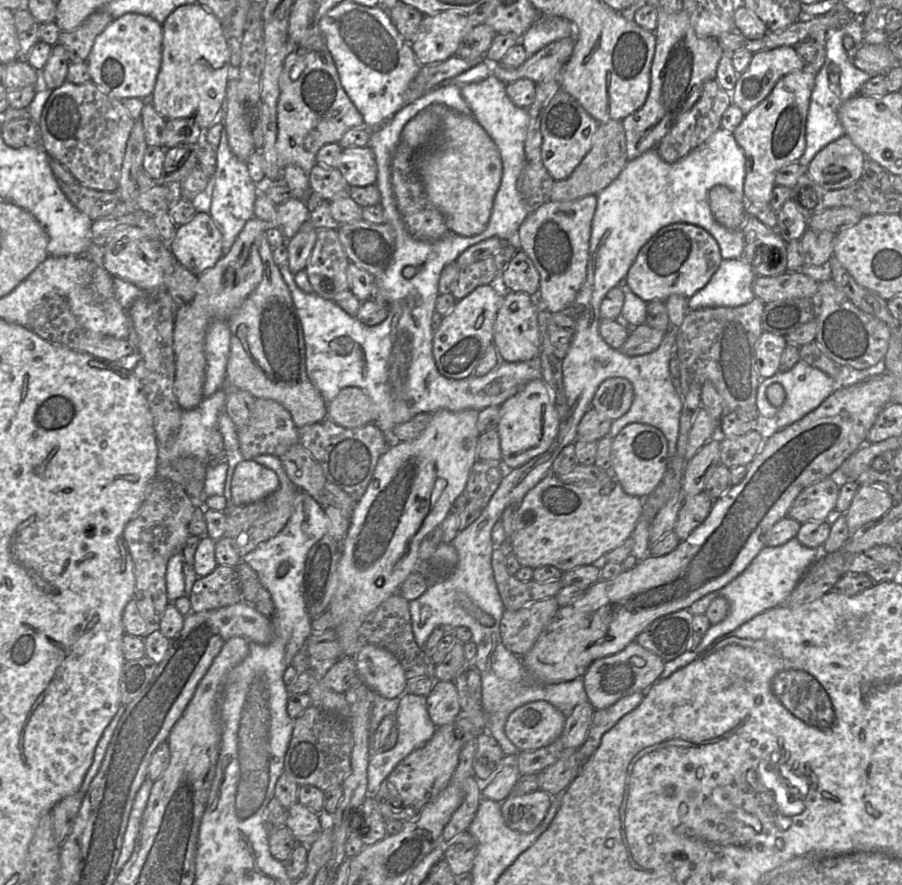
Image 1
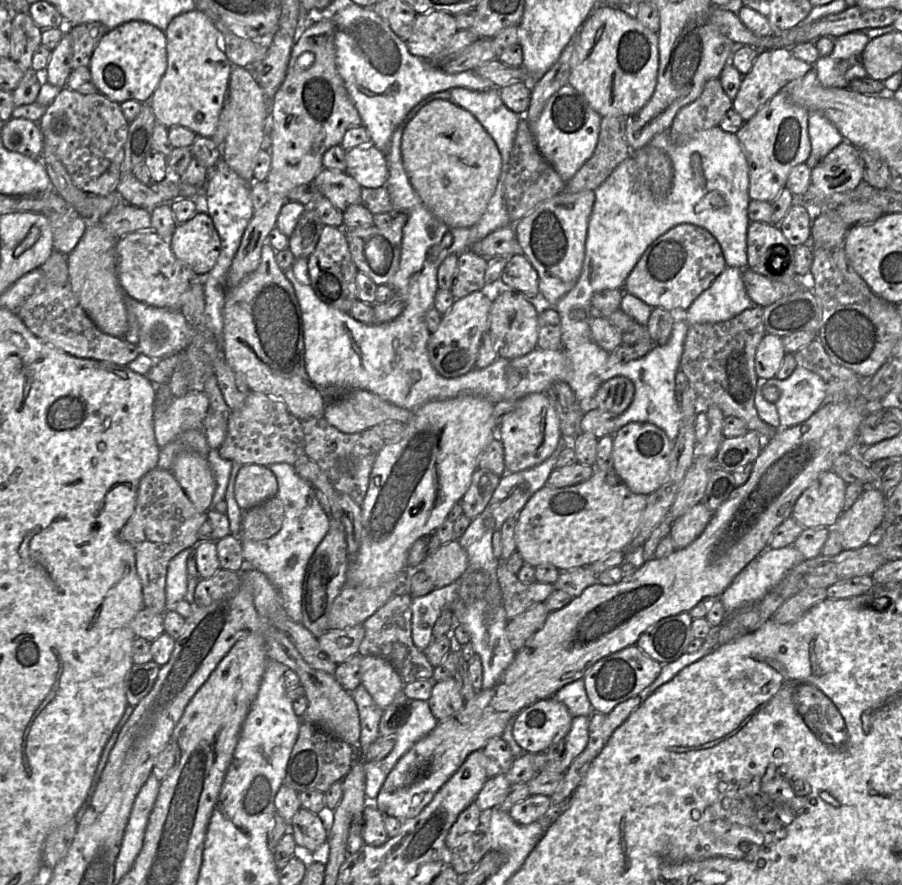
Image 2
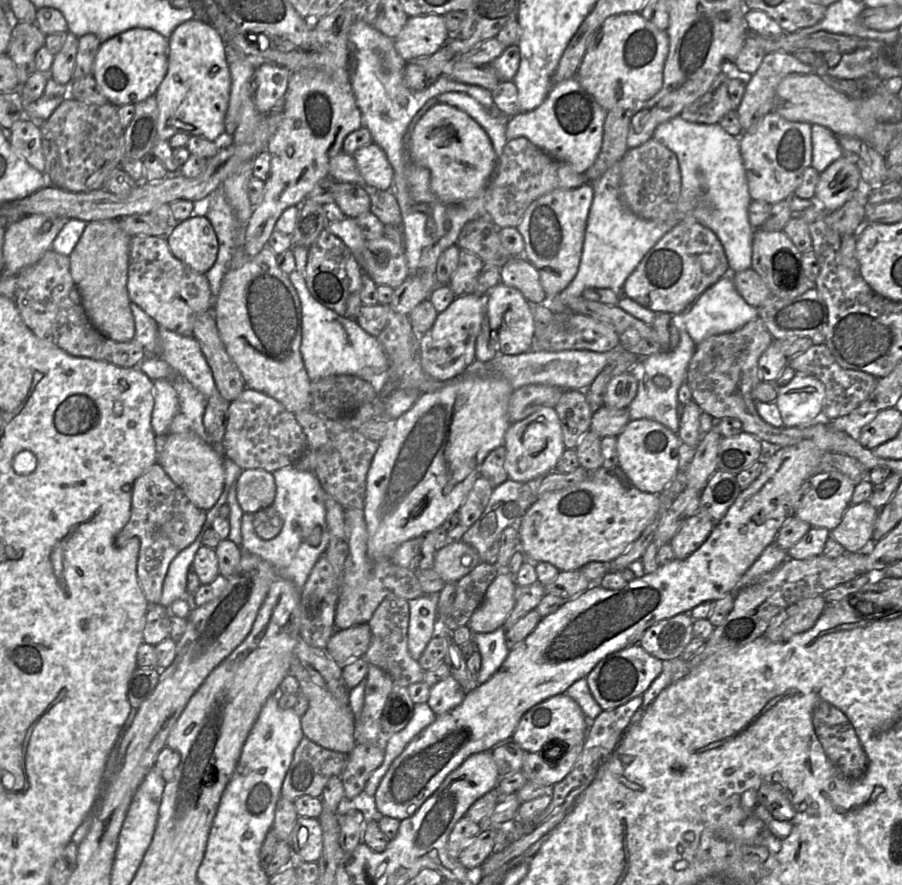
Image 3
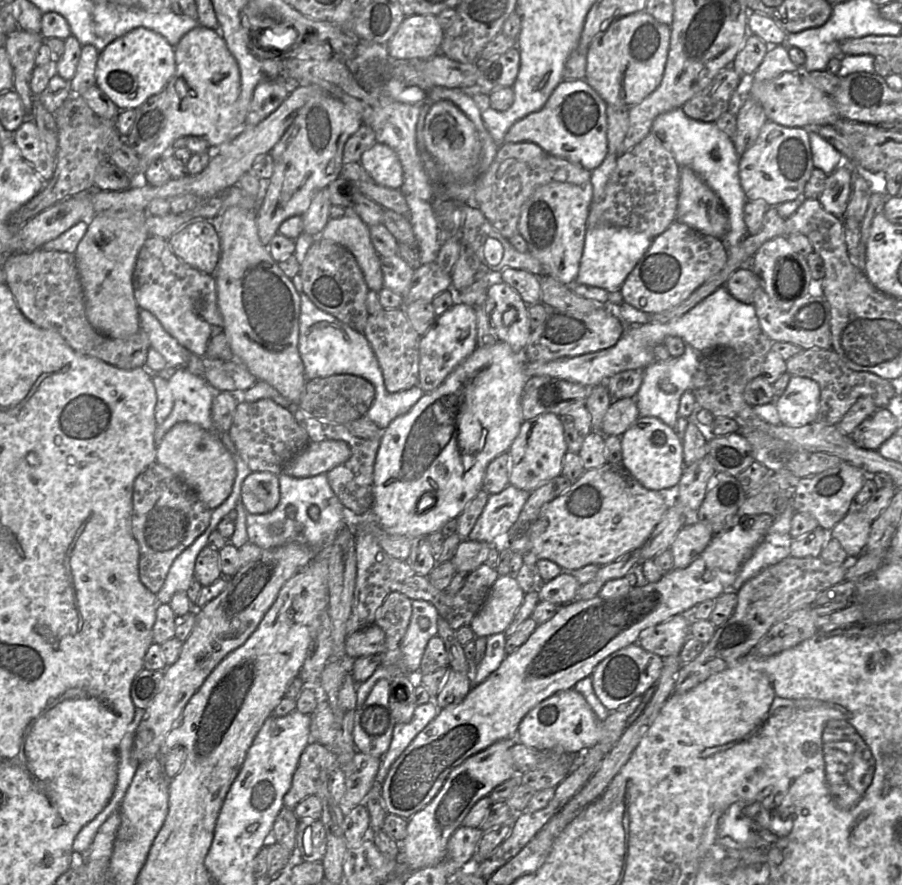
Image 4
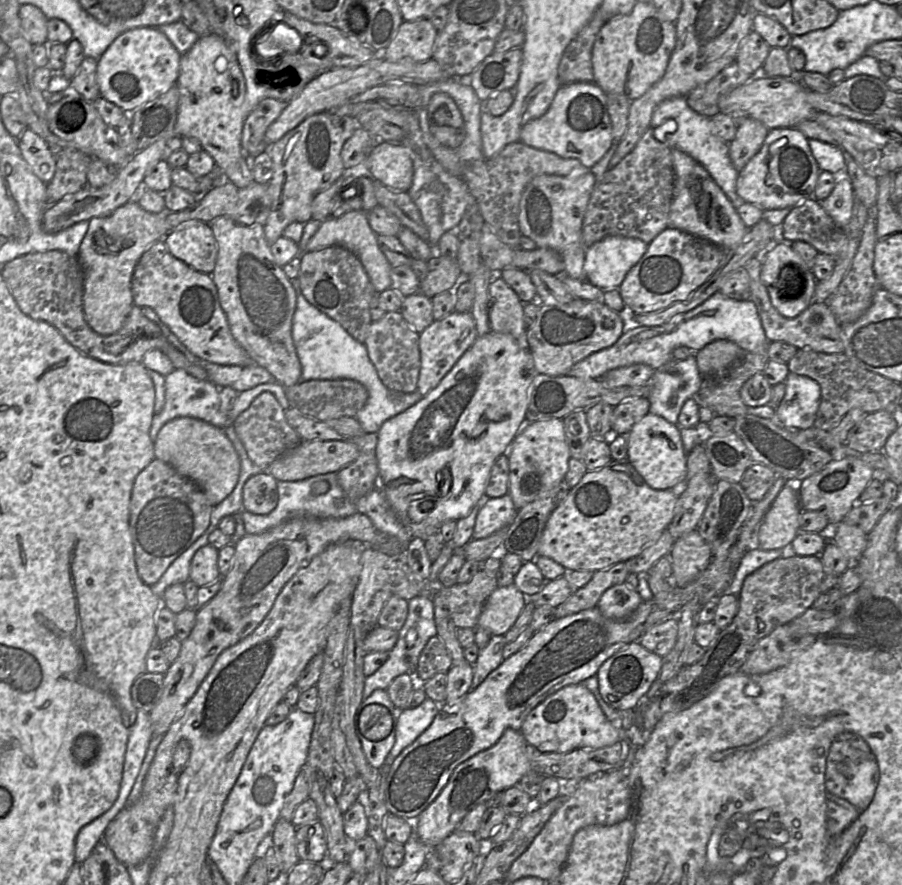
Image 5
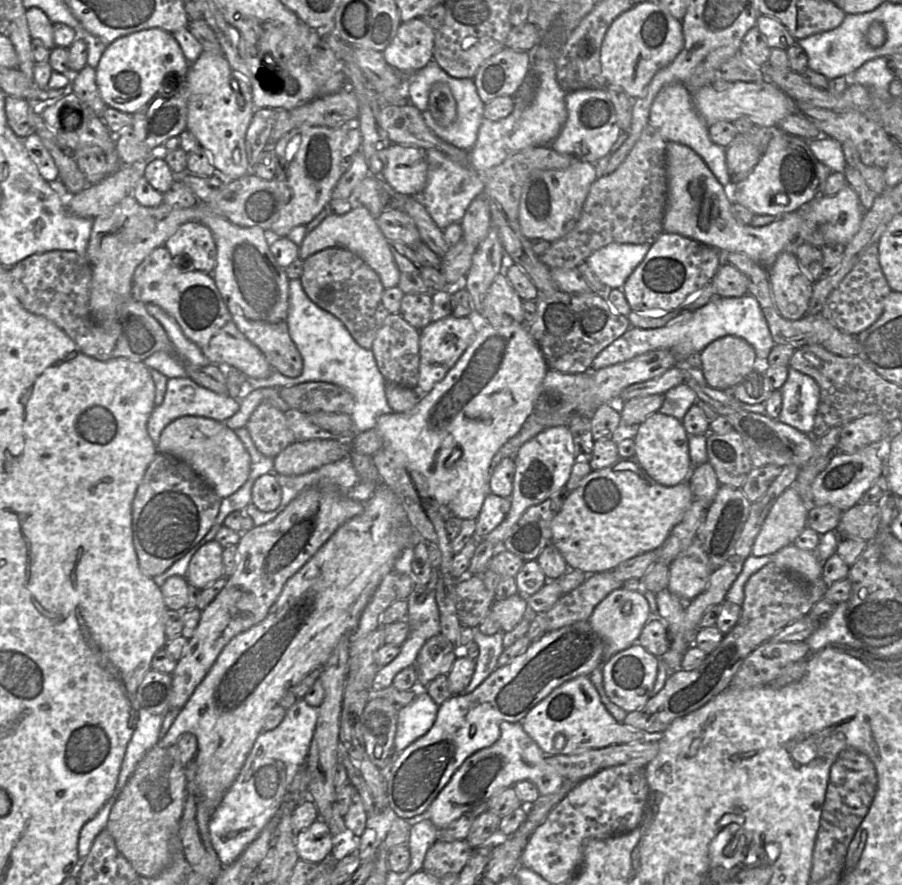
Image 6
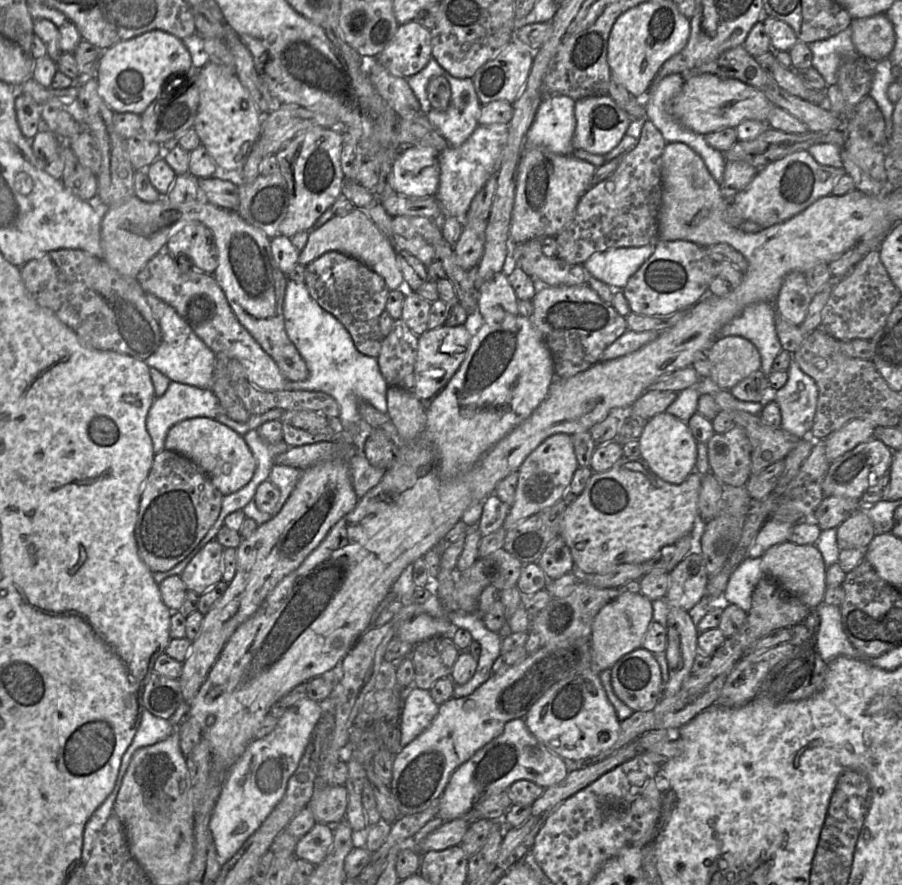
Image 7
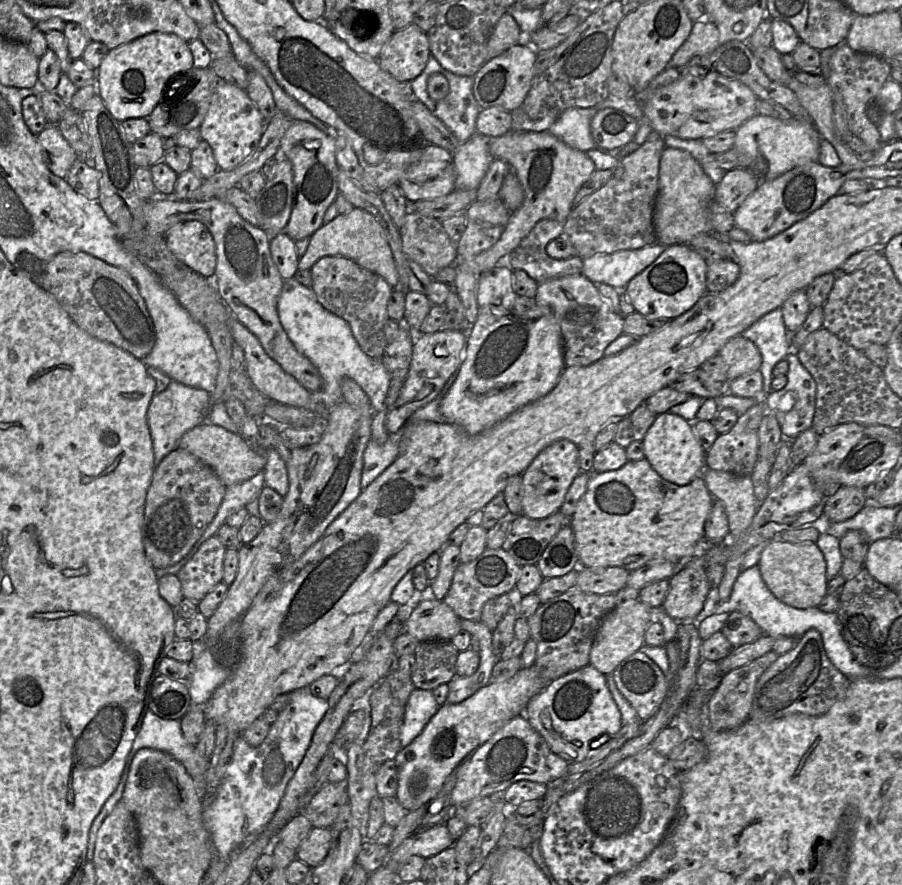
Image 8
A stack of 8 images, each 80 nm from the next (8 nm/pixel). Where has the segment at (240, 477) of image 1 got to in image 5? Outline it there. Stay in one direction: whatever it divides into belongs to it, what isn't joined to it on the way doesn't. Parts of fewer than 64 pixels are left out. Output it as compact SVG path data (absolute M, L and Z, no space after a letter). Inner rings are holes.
M268 472L250 477L243 486L243 510L257 515L267 515L278 504L277 480Z

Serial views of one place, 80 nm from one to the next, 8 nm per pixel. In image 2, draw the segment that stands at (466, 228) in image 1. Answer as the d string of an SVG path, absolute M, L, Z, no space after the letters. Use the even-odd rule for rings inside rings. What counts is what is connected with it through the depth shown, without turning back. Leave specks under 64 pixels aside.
M448 100L428 103L406 125L401 154L413 188L437 219L452 228L469 228L481 219L503 164L494 140L470 112Z

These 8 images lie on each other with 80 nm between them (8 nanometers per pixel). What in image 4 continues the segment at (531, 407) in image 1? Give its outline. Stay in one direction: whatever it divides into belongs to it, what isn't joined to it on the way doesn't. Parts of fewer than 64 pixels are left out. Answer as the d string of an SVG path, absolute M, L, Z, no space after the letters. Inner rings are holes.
M552 413L541 414L521 424L517 437L509 450L509 484L532 493L534 490L562 475L563 457L568 452L563 425Z

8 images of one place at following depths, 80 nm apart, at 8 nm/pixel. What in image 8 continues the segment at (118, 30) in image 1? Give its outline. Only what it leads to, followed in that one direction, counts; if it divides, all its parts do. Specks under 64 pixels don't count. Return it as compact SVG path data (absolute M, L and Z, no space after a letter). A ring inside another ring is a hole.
M151 32L110 49L98 69L99 95L111 114L123 121L128 118L148 117L167 92L167 82L171 78L181 78L181 73L193 67L193 54L188 42L174 33Z

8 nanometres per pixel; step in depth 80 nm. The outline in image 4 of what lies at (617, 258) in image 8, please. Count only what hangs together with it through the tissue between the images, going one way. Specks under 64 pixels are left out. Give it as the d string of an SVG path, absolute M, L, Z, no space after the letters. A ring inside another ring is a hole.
M587 227L579 273L575 284L619 290L629 274L648 251L654 238L617 227Z

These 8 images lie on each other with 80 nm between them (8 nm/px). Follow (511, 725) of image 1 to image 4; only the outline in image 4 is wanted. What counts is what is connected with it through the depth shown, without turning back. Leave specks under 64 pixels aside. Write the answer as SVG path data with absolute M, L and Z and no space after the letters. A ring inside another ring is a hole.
M574 688L557 692L531 709L519 724L516 740L540 751L578 754L603 737L603 725L584 696Z

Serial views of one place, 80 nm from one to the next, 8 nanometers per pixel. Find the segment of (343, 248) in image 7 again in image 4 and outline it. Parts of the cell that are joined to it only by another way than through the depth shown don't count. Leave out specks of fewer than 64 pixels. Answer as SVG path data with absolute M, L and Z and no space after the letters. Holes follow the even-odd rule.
M346 211L342 217L330 218L319 236L342 245L353 254L370 290L377 293L384 287L381 257L371 243L369 227L358 215Z

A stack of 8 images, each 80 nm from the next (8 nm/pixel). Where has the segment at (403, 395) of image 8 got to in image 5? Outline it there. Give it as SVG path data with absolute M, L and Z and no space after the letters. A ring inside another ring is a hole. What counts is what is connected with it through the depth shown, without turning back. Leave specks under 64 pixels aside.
M453 311L440 320L434 320L419 337L421 365L417 391L424 396L433 390L477 338L475 320L470 312Z

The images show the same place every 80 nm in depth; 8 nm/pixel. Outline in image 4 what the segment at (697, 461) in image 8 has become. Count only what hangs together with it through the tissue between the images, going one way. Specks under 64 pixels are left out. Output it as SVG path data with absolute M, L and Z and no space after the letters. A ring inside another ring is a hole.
M639 417L620 437L623 466L646 489L674 493L684 471L683 446L675 430L658 418Z

